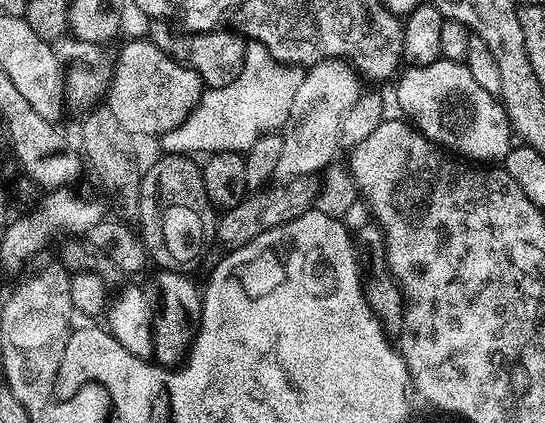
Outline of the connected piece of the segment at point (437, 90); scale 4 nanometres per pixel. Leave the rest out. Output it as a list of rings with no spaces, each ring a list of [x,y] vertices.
[[[441,60],[407,69],[399,75],[396,102],[404,113],[401,115],[420,133],[445,151],[476,164],[496,164],[508,155],[514,145],[514,131],[504,105],[474,80],[465,63]]]

